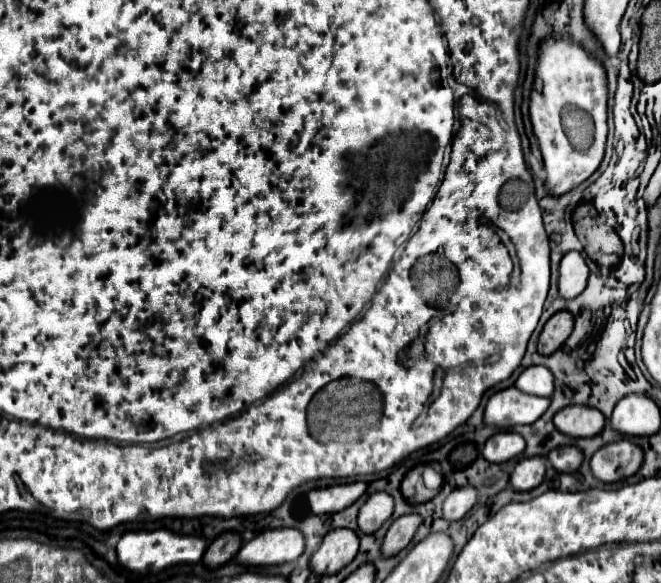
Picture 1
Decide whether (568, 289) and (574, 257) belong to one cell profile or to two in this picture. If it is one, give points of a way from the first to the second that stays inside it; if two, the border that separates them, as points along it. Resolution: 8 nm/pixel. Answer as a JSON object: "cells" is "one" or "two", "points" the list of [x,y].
{"cells":"one","points":[[574,273]]}

